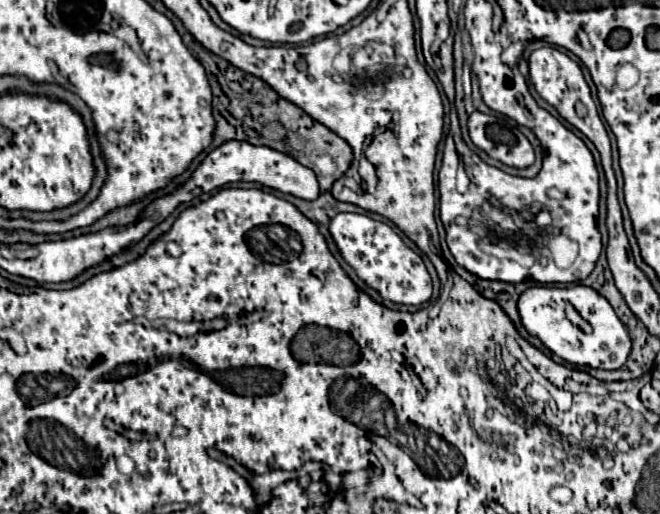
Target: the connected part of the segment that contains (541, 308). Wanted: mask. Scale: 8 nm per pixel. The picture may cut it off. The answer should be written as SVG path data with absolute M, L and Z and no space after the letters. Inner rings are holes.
M533 286L527 288L519 298L519 316L523 326L531 336L537 336L553 354L577 366L591 366L603 370L617 370L625 364L631 352L631 338L617 318L611 304L589 286L573 286L573 288L549 288L549 286ZM565 302L571 302L581 316L593 326L593 334L585 334L581 328L571 324L565 316Z

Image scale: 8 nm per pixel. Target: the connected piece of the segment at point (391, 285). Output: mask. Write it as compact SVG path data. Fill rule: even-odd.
M341 212L329 224L329 234L343 260L355 274L385 300L405 306L419 306L431 298L431 278L417 252L413 252L399 234L385 222L377 222L365 214Z

